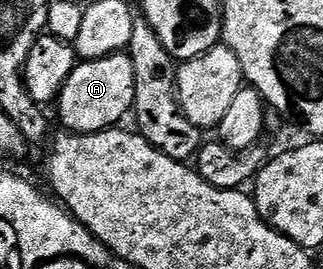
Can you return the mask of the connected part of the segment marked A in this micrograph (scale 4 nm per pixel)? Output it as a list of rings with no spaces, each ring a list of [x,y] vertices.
[[[116,54],[104,60],[76,63],[57,97],[59,120],[71,134],[101,132],[118,125],[123,115],[132,111],[135,102],[135,71],[130,55]]]

